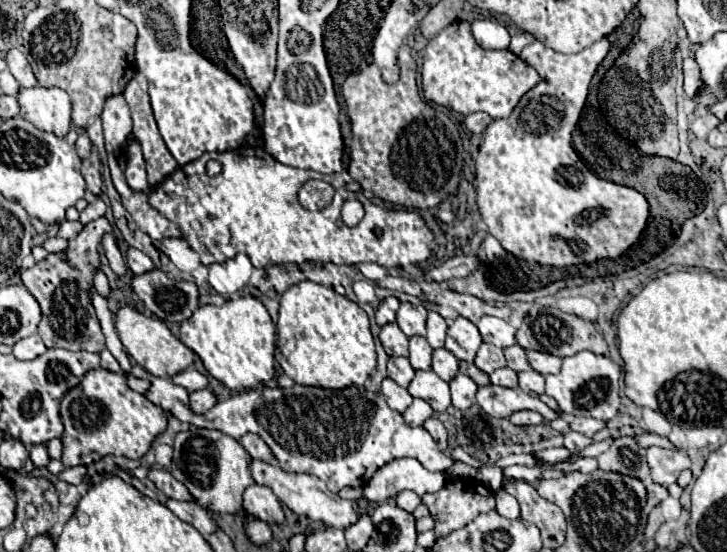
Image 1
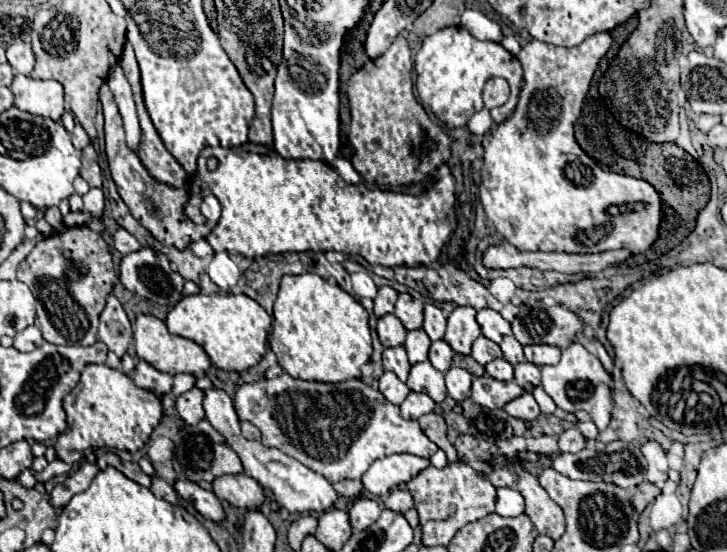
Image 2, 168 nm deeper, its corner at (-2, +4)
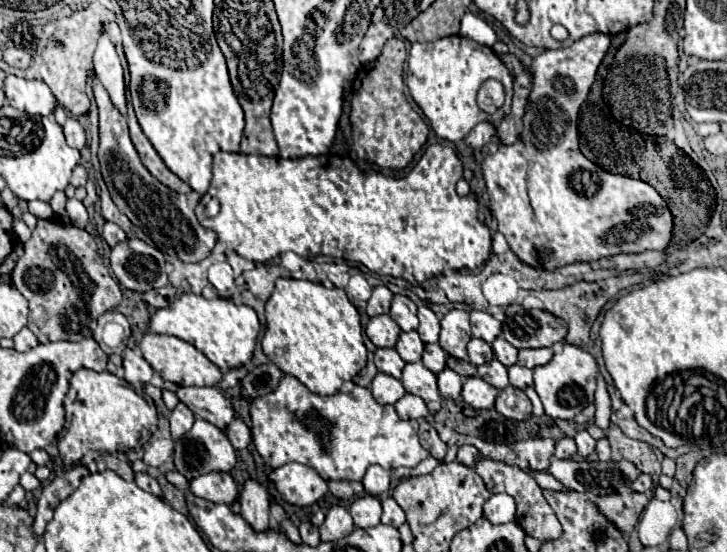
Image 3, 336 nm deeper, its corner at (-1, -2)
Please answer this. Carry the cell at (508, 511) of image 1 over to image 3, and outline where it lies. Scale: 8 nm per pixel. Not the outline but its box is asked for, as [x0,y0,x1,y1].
[484,493,516,525]

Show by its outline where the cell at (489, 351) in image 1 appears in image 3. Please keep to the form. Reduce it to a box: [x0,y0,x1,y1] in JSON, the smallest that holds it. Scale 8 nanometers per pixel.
[468,337,494,365]

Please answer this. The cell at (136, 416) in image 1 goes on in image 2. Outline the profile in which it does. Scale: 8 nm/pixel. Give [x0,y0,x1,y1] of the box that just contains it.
[55,365,161,463]

